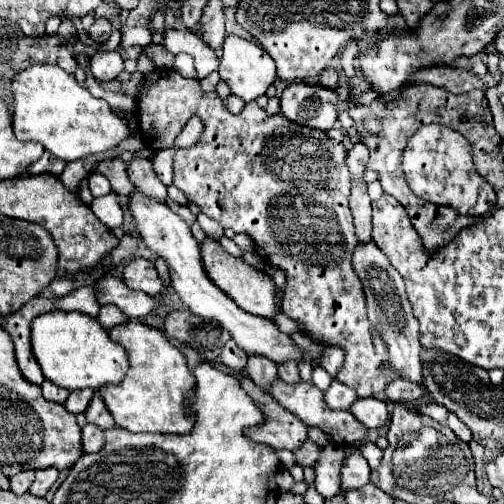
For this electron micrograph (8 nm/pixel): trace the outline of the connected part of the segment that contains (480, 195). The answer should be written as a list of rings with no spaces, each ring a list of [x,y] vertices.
[[[424,125],[408,141],[402,155],[402,169],[410,189],[424,201],[452,205],[463,215],[482,216],[496,205],[494,189],[476,173],[468,141],[444,125]]]

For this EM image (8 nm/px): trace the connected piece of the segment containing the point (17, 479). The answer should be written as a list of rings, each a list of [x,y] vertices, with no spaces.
[[[22,471],[10,479],[10,491],[16,495],[22,495],[30,489],[32,481],[34,481],[34,471]]]

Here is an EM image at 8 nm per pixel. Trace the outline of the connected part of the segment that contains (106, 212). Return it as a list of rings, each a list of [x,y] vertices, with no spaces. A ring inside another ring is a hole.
[[[114,191],[108,193],[108,195],[104,195],[104,197],[100,197],[100,199],[94,199],[92,205],[90,205],[90,209],[110,229],[116,229],[116,227],[122,225],[124,213],[122,213],[122,205],[118,201],[118,195]]]

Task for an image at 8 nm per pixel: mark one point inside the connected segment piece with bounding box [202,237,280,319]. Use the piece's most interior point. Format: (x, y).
(252, 289)

